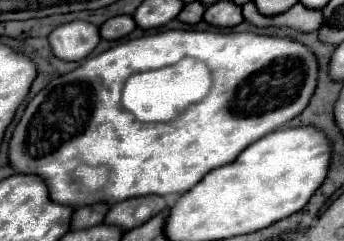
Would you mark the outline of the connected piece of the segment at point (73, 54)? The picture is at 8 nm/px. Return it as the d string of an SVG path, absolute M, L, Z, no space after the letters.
M71 21L49 35L53 55L63 61L85 59L101 41L99 27L89 21Z

